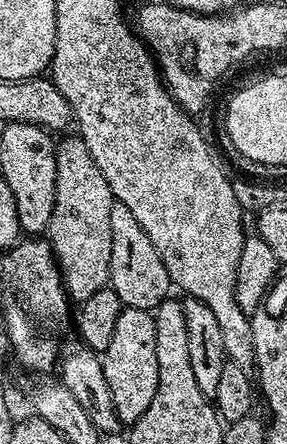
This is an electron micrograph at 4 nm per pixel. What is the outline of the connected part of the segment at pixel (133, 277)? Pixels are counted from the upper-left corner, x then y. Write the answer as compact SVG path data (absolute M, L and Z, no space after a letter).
M113 202L110 209L110 277L108 282L118 293L125 307L155 312L156 307L164 299L169 298L174 284L166 273L166 265L162 265L162 257L158 257L158 249L154 249L154 241L146 237L146 229L138 225L134 213L126 209L126 205Z

